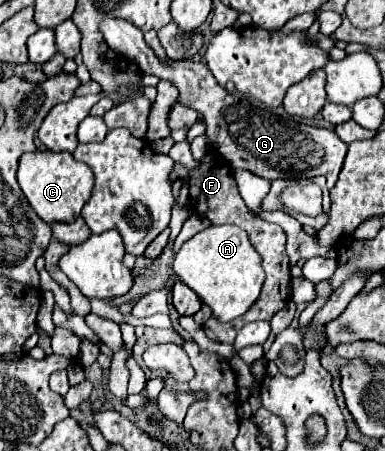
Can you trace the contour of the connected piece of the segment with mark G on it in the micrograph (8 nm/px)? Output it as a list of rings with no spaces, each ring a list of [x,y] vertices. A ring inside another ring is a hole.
[[[105,20],[101,22],[101,32],[111,50],[135,62],[143,74],[155,74],[161,80],[173,82],[179,90],[179,102],[197,110],[207,124],[207,136],[215,150],[227,160],[231,168],[245,168],[265,180],[285,178],[315,178],[325,176],[327,186],[333,188],[341,172],[347,144],[337,138],[333,130],[305,126],[297,122],[287,122],[277,114],[251,106],[245,96],[229,94],[223,86],[217,84],[213,74],[203,62],[195,60],[159,60],[151,46],[147,46],[143,32],[125,20]],[[219,146],[219,148],[217,148]]]

